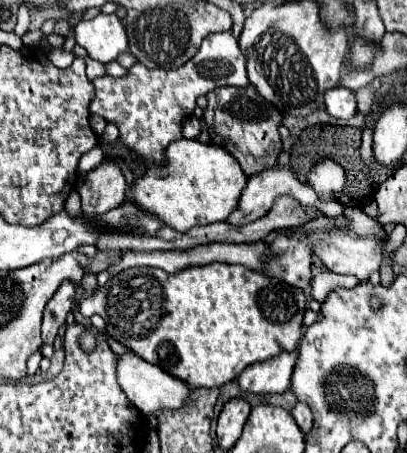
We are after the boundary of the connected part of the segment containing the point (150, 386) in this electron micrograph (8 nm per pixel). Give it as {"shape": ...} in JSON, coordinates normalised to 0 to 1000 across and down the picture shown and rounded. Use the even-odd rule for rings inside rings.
{"shape":[[[302,779],[287,784],[287,845],[302,859],[302,868],[312,872],[312,881],[322,881],[322,890],[351,912],[351,916],[386,916],[391,903],[445,903],[459,872],[464,872],[464,850],[410,828],[396,810],[361,801],[356,792],[346,792],[332,779]]]}

